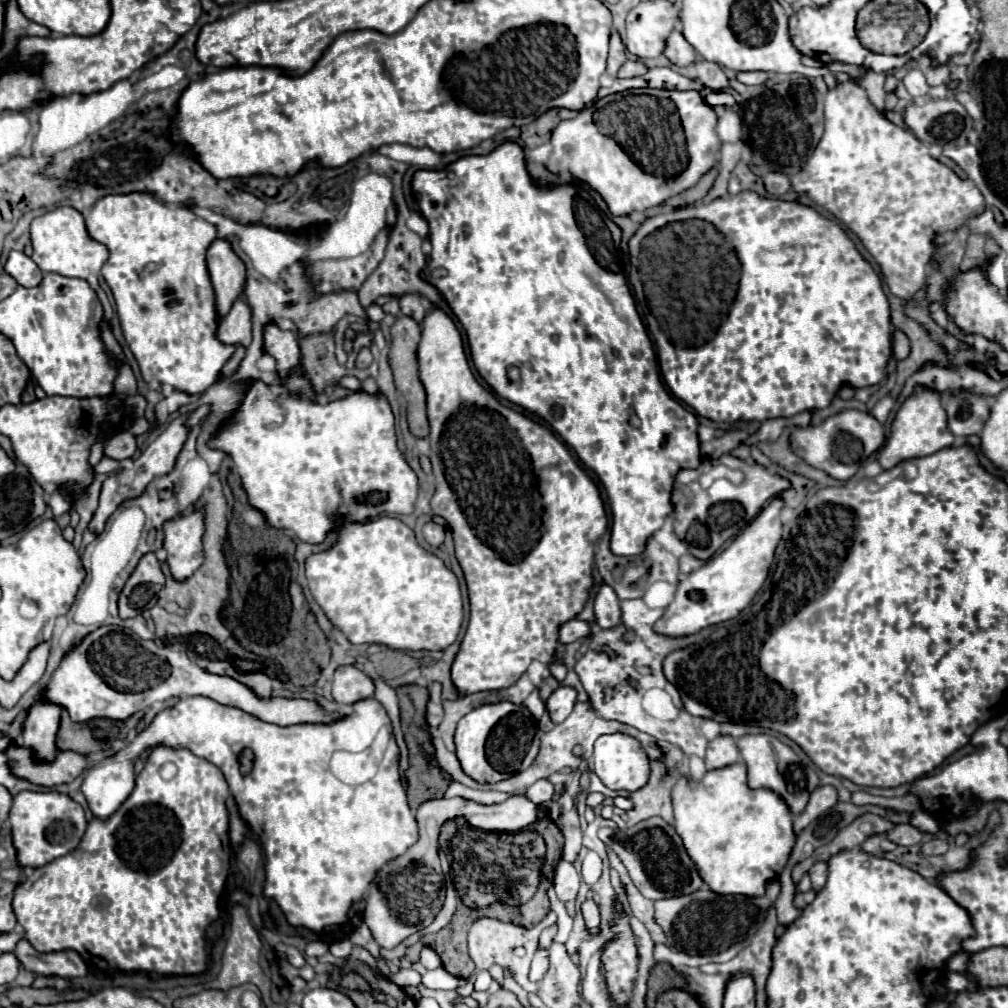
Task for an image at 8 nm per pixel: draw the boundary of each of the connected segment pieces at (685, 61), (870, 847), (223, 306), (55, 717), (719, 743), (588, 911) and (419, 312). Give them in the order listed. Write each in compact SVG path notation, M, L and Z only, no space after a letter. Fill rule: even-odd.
M674 30L666 40L664 56L676 66L690 66L696 60L696 50L686 42L686 38L678 30Z
M874 834L874 836L870 836L860 848L862 848L864 852L868 852L868 854L878 856L878 854L884 854L884 852L894 850L896 844L894 844L886 834Z
M216 238L208 248L206 262L216 294L216 310L218 316L224 318L244 290L246 268L244 262L232 252L232 246L220 238Z
M34 700L28 706L28 714L24 720L24 746L36 750L40 758L54 758L56 756L56 734L60 726L60 712L58 704L48 700Z
M718 736L708 744L706 750L706 770L726 768L730 764L740 762L740 752L736 748L736 740L730 736Z
M586 900L582 904L582 914L584 914L584 920L586 920L586 928L592 934L598 934L600 932L600 912L598 912L596 902L594 900Z
M404 294L404 296L400 296L400 308L402 308L402 312L406 316L412 316L416 322L422 322L422 318L426 314L420 294Z

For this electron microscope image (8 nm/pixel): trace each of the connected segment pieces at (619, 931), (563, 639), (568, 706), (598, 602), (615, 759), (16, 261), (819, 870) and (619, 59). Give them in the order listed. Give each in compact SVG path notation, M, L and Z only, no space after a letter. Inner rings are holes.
M620 904L616 908L618 908L618 918L614 922L616 938L606 944L604 970L614 1000L626 1002L630 996L632 980L636 976L636 946L628 924L628 916L622 912Z
M568 620L558 630L558 642L560 644L570 644L570 642L576 642L576 640L588 636L588 632L590 632L590 626L586 622L582 622L582 620Z
M568 686L556 688L556 690L548 696L548 700L546 700L546 710L548 710L548 714L550 714L550 720L552 720L554 724L564 722L564 720L570 716L574 704L576 704L576 690L574 690L574 688L568 688Z
M600 584L600 590L594 598L594 614L600 628L612 628L620 622L620 600L608 584Z
M606 734L594 744L594 772L612 790L638 790L648 780L648 756L634 738Z
M10 252L4 270L24 288L32 288L42 282L40 268L24 252Z
M816 862L816 866L812 866L812 870L810 870L808 874L810 874L810 878L812 878L812 888L814 888L814 892L820 892L820 890L824 888L824 884L826 884L826 874L828 874L826 864L824 864L824 862Z
M612 30L612 36L610 36L610 52L608 52L608 74L610 76L616 76L618 68L626 62L626 46L622 44L622 38L616 30Z

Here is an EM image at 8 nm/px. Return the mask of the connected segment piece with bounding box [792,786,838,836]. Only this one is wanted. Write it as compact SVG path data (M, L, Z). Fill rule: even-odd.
M820 786L816 792L812 792L812 798L810 798L804 814L798 814L792 818L794 834L798 836L804 830L804 826L808 826L814 818L818 818L828 808L832 808L836 804L836 800L838 800L838 796L836 796L836 790L832 786Z

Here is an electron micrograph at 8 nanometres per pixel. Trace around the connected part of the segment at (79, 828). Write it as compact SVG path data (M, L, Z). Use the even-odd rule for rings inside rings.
M20 792L10 808L10 828L22 868L38 868L78 848L86 832L86 816L78 802L62 792Z

